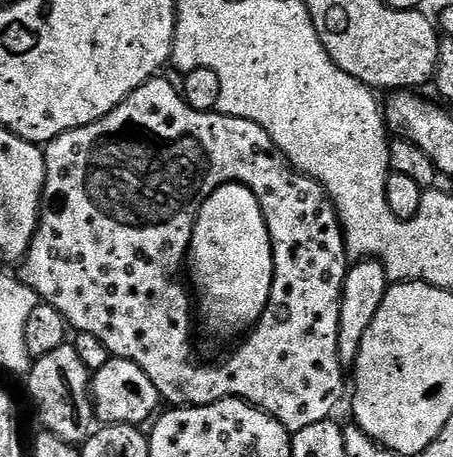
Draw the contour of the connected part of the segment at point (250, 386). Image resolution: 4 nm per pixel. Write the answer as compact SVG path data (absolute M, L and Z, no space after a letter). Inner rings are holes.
M161 78L148 79L146 83L139 85L139 89L132 91L111 113L107 113L107 117L86 127L65 131L59 137L52 139L44 148L45 188L41 194L41 219L37 223L37 232L31 241L29 251L20 264L22 267L21 271L19 270L19 278L36 293L40 302L59 309L59 313L63 313L63 317L74 332L95 333L95 337L99 337L99 341L107 345L112 358L135 361L135 365L139 365L139 369L143 369L143 373L151 377L151 385L155 385L158 396L164 402L165 399L169 402L166 404L173 407L202 407L224 399L241 399L244 403L250 403L260 411L267 412L272 419L278 419L290 433L307 429L307 425L315 425L315 421L330 418L334 414L333 410L340 405L341 398L344 395L346 398L347 395L347 371L341 366L339 357L339 311L343 297L343 281L351 266L351 256L345 249L345 231L341 227L341 218L338 217L329 194L325 192L325 186L317 179L307 177L303 172L293 168L287 157L275 145L275 141L267 137L267 129L255 125L255 121L247 121L234 115L193 111L185 104L185 97L180 90ZM224 183L241 183L247 189L251 189L251 193L255 193L263 209L263 217L267 221L273 246L273 284L267 309L262 313L257 326L244 336L245 344L230 359L223 360L218 367L208 367L193 356L195 315L191 310L190 292L187 287L185 292L185 287L181 284L181 275L183 279L183 268L187 263L189 242L193 236L199 209L203 201L207 201L207 197L215 193L215 189Z

